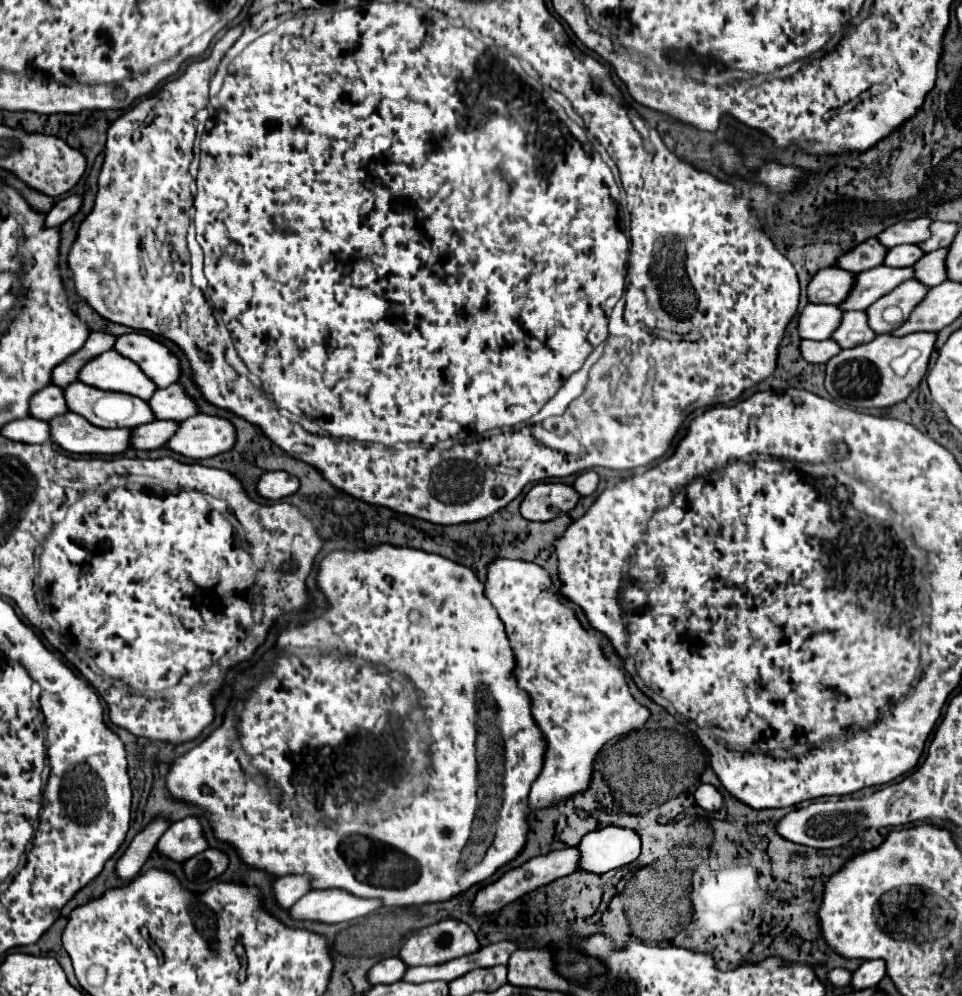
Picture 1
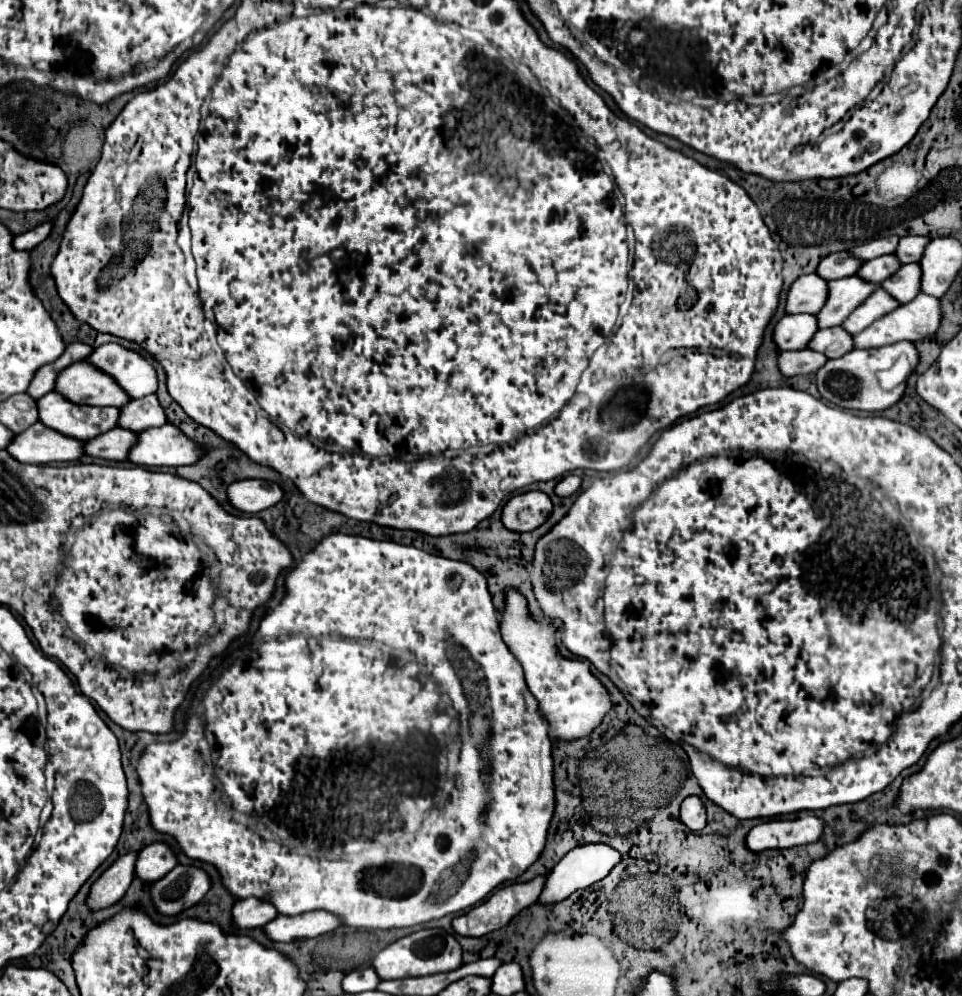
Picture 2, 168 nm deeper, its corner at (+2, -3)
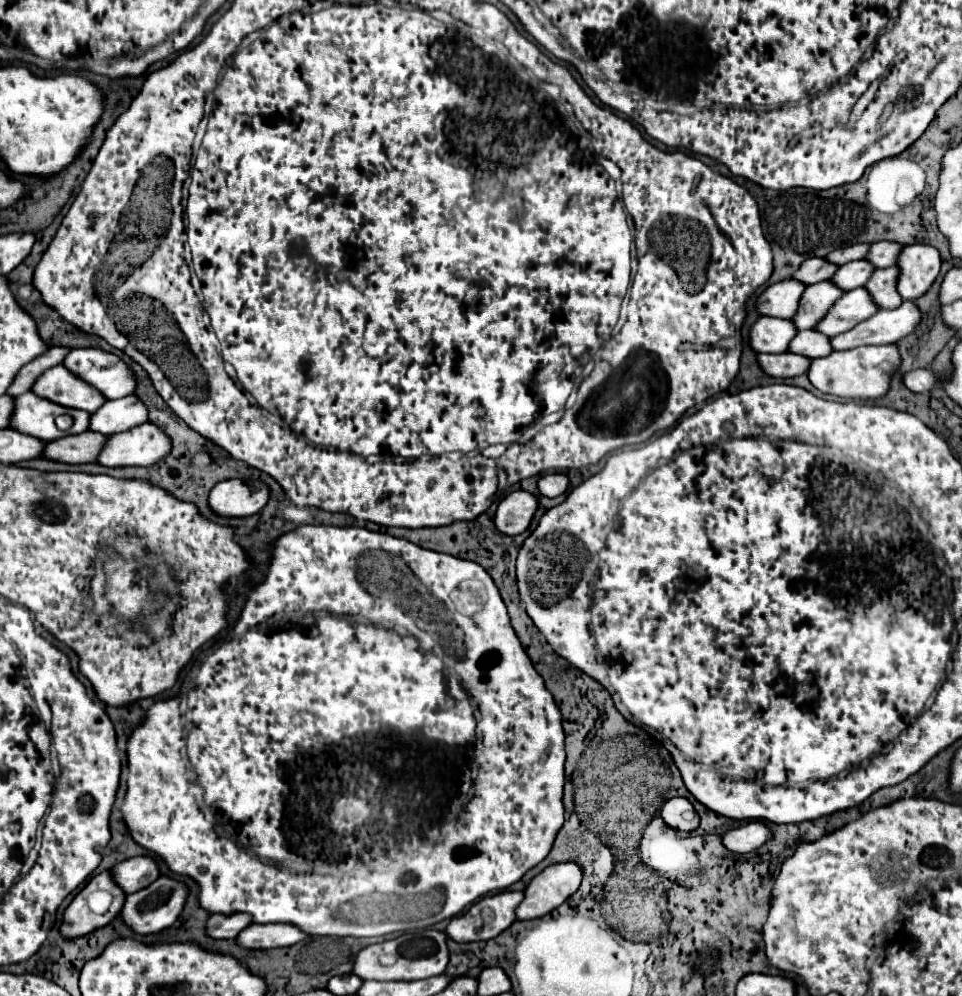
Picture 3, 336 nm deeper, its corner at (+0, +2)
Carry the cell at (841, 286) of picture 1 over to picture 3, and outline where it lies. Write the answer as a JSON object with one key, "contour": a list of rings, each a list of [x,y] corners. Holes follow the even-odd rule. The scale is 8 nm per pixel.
{"contour":[[[789,278],[777,284],[771,284],[759,298],[757,298],[757,310],[763,316],[775,316],[775,318],[791,318],[791,314],[785,312],[793,312],[799,310],[799,298],[803,296],[803,290],[807,288],[807,284]]]}

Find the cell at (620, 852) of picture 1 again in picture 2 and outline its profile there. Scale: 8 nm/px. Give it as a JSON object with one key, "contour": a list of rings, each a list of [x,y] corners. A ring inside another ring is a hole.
{"contour":[[[581,845],[575,847],[573,851],[569,851],[549,873],[549,877],[545,879],[545,887],[539,895],[539,903],[541,905],[551,905],[551,903],[559,903],[563,899],[567,899],[571,893],[585,889],[597,881],[601,881],[603,877],[607,877],[607,873],[613,869],[613,865],[617,865],[621,859],[621,855],[611,849],[609,845]]]}

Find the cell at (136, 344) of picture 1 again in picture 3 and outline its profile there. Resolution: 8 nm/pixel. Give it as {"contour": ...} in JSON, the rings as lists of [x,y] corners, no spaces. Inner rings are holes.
{"contour":[[[75,348],[67,354],[63,364],[73,374],[95,386],[107,400],[123,398],[135,392],[135,372],[117,354],[101,348]]]}

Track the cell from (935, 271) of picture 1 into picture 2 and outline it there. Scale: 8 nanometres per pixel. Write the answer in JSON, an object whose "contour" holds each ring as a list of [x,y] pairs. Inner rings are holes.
{"contour":[[[909,263],[899,267],[889,279],[881,283],[881,289],[885,289],[893,299],[897,299],[899,305],[909,303],[919,293],[921,283],[921,267],[919,263]]]}

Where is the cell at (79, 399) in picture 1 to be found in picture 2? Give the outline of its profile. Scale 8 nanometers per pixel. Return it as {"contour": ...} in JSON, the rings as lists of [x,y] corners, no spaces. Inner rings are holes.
{"contour":[[[55,391],[37,399],[37,411],[45,427],[79,441],[89,441],[117,427],[115,407],[77,407],[55,395]]]}

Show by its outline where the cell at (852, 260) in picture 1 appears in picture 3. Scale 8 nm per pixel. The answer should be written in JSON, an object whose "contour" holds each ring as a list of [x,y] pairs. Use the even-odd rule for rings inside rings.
{"contour":[[[809,258],[807,262],[801,264],[793,278],[801,280],[803,284],[815,284],[821,280],[831,280],[835,276],[835,270],[839,270],[839,266],[827,262],[827,258]]]}

